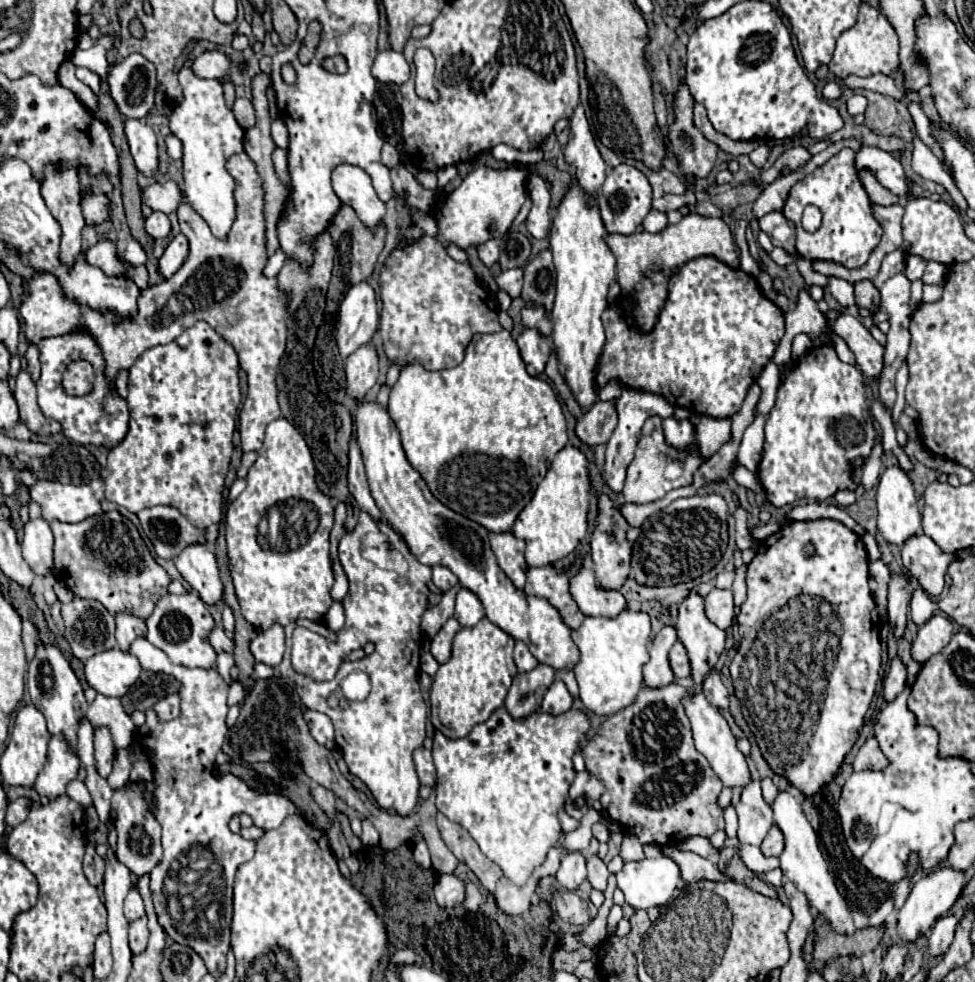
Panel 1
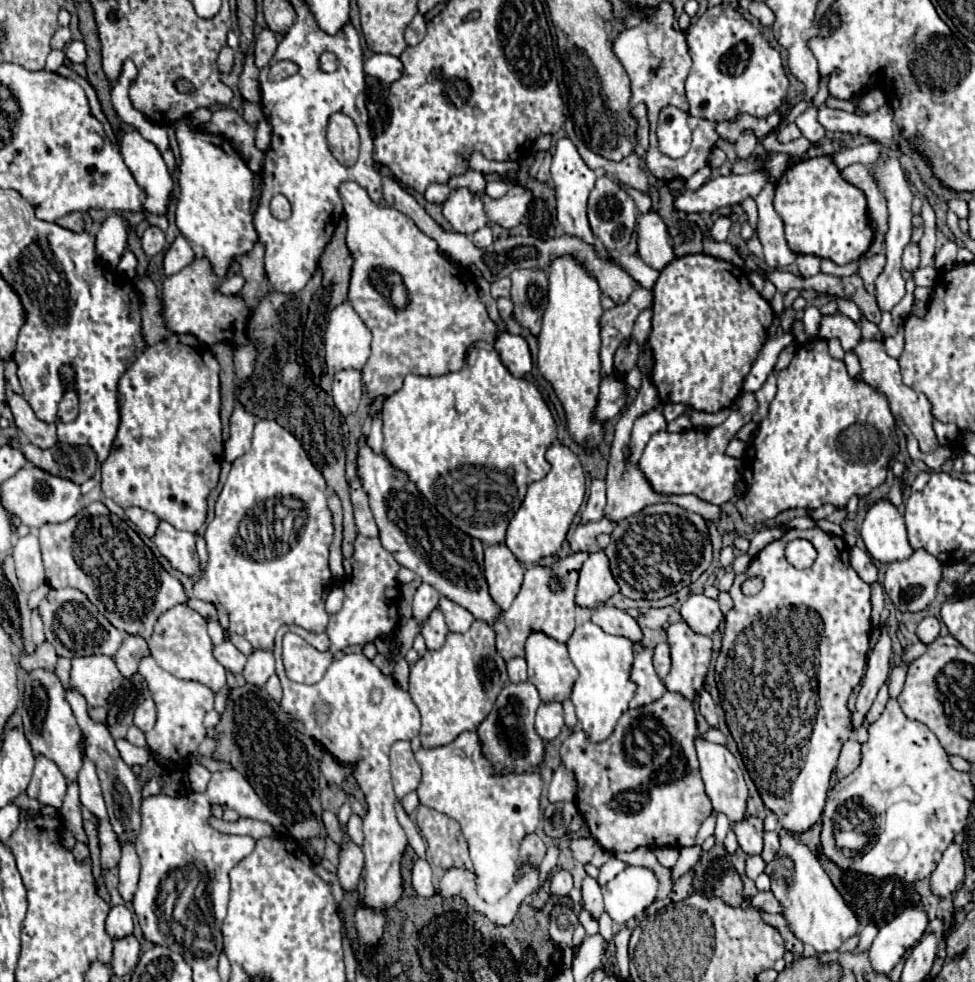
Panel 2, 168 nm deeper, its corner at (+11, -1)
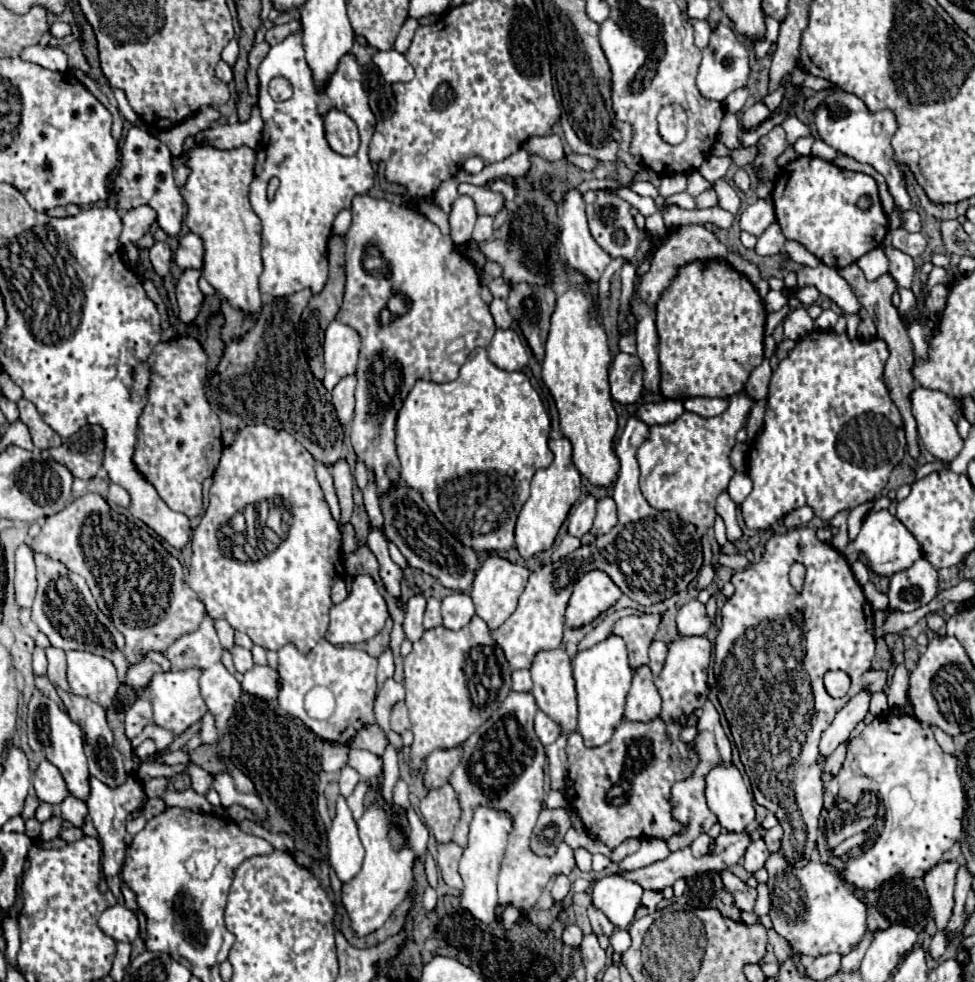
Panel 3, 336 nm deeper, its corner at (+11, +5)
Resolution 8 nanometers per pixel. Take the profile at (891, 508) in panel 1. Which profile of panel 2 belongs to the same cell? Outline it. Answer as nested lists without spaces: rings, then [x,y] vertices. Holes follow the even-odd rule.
[[[878,500],[868,510],[860,534],[868,554],[882,564],[906,560],[914,552],[906,536],[904,518],[888,500]]]

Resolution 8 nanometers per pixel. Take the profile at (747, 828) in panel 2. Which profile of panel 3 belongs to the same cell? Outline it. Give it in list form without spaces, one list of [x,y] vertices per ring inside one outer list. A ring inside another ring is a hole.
[[[752,840],[746,850],[746,856],[744,856],[744,868],[748,872],[756,872],[758,868],[764,866],[768,856],[770,856],[770,852],[768,852],[764,840]]]

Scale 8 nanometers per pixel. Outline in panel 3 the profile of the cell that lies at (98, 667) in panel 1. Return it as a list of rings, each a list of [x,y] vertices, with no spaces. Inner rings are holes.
[[[66,652],[68,684],[78,696],[86,696],[108,708],[118,690],[118,674],[110,660],[92,652]]]

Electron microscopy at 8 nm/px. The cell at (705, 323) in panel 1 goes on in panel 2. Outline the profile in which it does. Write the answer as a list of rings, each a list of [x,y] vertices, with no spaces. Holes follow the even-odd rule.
[[[688,254],[688,256],[680,256],[674,258],[662,272],[658,282],[654,284],[654,318],[652,318],[652,332],[650,332],[650,348],[654,350],[654,370],[652,370],[652,382],[658,390],[660,402],[662,404],[686,404],[692,406],[696,410],[704,410],[704,412],[718,412],[722,408],[728,408],[742,392],[742,384],[744,378],[748,376],[756,356],[760,354],[762,344],[766,342],[766,326],[770,326],[774,320],[774,312],[770,308],[770,304],[754,290],[754,286],[750,284],[746,272],[738,270],[736,266],[732,266],[726,260],[718,260],[714,256],[708,254]]]

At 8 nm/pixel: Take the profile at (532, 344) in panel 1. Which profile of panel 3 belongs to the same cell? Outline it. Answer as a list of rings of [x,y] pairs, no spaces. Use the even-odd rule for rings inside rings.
[[[496,330],[488,346],[488,356],[498,368],[510,372],[518,372],[528,364],[526,348],[514,330]]]

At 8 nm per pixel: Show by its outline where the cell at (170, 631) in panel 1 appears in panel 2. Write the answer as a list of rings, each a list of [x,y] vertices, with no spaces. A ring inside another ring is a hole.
[[[180,604],[160,616],[160,620],[154,626],[154,634],[148,638],[148,646],[150,646],[152,658],[158,662],[158,666],[162,670],[170,672],[172,676],[196,680],[196,682],[208,686],[214,694],[228,688],[226,670],[212,656],[212,640],[206,630],[206,618],[202,618],[196,610],[188,608],[186,604]]]

